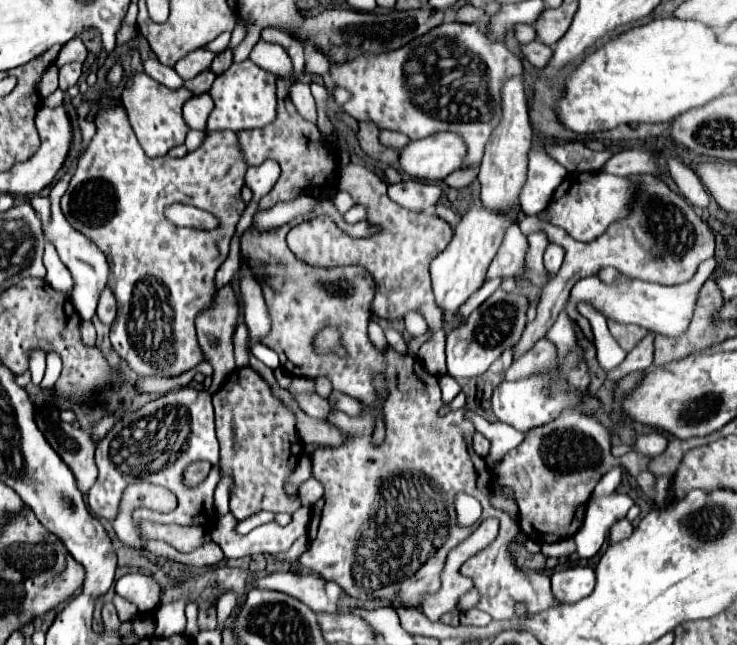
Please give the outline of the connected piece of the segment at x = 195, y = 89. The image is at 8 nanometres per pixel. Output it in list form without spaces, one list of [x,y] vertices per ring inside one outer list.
[[[206,70],[206,72],[200,72],[200,74],[198,74],[196,78],[192,78],[192,80],[186,80],[184,86],[186,86],[188,90],[192,90],[192,94],[202,94],[202,92],[208,92],[208,90],[210,90],[214,78],[216,78],[216,74],[210,72],[210,70]]]

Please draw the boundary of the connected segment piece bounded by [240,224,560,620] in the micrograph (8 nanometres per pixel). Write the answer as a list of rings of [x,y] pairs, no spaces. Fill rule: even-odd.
[[[284,224],[284,226],[276,228],[276,230],[266,230],[266,232],[262,232],[262,230],[250,226],[248,232],[244,232],[242,238],[240,238],[240,260],[242,260],[242,264],[248,266],[250,272],[254,272],[254,278],[256,278],[258,284],[262,286],[262,290],[264,290],[264,300],[266,300],[266,304],[268,304],[268,308],[270,308],[270,314],[272,314],[272,330],[268,332],[268,336],[262,338],[262,344],[278,352],[280,364],[282,364],[290,374],[294,374],[294,376],[308,376],[308,378],[314,378],[314,380],[320,378],[320,376],[326,376],[326,378],[332,382],[332,388],[334,388],[334,390],[352,396],[354,400],[362,402],[362,406],[364,406],[362,418],[350,418],[350,416],[346,416],[346,414],[332,412],[332,414],[328,416],[328,422],[334,424],[334,426],[346,436],[346,442],[340,444],[340,446],[336,446],[336,448],[334,448],[334,446],[318,446],[318,448],[314,450],[314,454],[310,456],[310,460],[312,460],[312,476],[314,476],[316,480],[320,480],[320,482],[326,486],[326,494],[324,494],[324,508],[322,508],[318,538],[316,538],[316,544],[314,544],[314,556],[318,556],[318,558],[308,558],[308,560],[304,560],[304,556],[302,556],[302,558],[300,558],[302,568],[306,568],[306,570],[310,570],[310,572],[316,572],[316,574],[324,576],[326,580],[338,582],[346,594],[350,594],[352,598],[360,598],[360,600],[384,598],[384,592],[382,592],[382,590],[366,590],[366,588],[390,588],[390,584],[394,584],[394,586],[392,586],[392,588],[396,588],[394,596],[400,600],[402,606],[406,606],[406,608],[420,608],[420,604],[422,604],[422,594],[436,594],[436,592],[440,590],[440,572],[442,572],[442,568],[444,568],[444,560],[446,560],[448,552],[450,552],[456,544],[460,544],[464,538],[468,538],[468,536],[474,532],[474,528],[478,526],[478,522],[472,524],[472,526],[466,526],[466,528],[462,528],[462,526],[458,524],[458,516],[456,516],[456,508],[454,508],[454,498],[456,498],[456,494],[466,492],[466,494],[470,494],[470,496],[474,496],[474,498],[480,500],[480,504],[482,504],[482,516],[480,516],[480,520],[490,518],[490,516],[494,516],[494,518],[500,520],[500,534],[498,534],[498,538],[494,540],[494,544],[490,544],[486,550],[482,550],[482,552],[478,552],[478,554],[474,556],[474,588],[480,592],[480,600],[478,600],[476,608],[482,610],[482,612],[488,612],[494,620],[512,620],[512,618],[522,618],[522,616],[516,614],[516,604],[524,604],[524,606],[526,606],[524,618],[530,618],[530,616],[534,616],[534,614],[538,614],[538,612],[542,612],[542,610],[548,610],[548,608],[558,606],[560,602],[558,602],[558,600],[554,598],[554,594],[552,594],[548,574],[544,574],[544,572],[522,572],[522,570],[516,566],[514,556],[510,554],[510,544],[516,544],[516,538],[520,536],[518,522],[512,520],[506,512],[502,512],[502,510],[498,510],[498,508],[494,508],[494,506],[490,504],[490,488],[486,488],[486,490],[482,488],[482,490],[480,490],[480,486],[478,486],[478,470],[476,470],[476,464],[474,464],[474,448],[472,448],[472,438],[474,438],[474,434],[476,434],[476,428],[474,428],[472,420],[466,418],[466,410],[468,410],[468,408],[450,410],[444,418],[438,418],[438,410],[446,406],[444,400],[442,400],[442,394],[440,394],[438,378],[432,376],[432,374],[428,374],[428,372],[424,372],[424,368],[422,368],[422,364],[418,362],[416,356],[412,356],[412,354],[402,354],[402,352],[394,350],[392,346],[376,348],[376,346],[370,342],[370,338],[368,338],[368,322],[370,322],[370,316],[372,316],[372,308],[370,308],[370,306],[372,306],[372,298],[374,298],[374,294],[376,294],[374,278],[372,278],[362,266],[318,268],[318,266],[308,266],[306,262],[300,262],[300,260],[296,258],[296,254],[292,254],[292,252],[288,250],[288,246],[286,246],[286,234],[288,234],[290,228],[292,228],[292,224]],[[330,324],[340,326],[342,340],[344,340],[344,346],[346,346],[346,358],[338,358],[338,356],[324,356],[324,358],[320,358],[320,356],[316,356],[314,350],[312,350],[312,336],[316,336],[316,332],[322,330],[322,326],[330,326]],[[374,376],[384,376],[384,378],[386,378],[386,390],[388,390],[384,402],[380,402],[382,408],[384,408],[384,410],[382,410],[382,416],[384,416],[384,424],[386,424],[386,438],[384,438],[384,442],[382,442],[380,446],[374,446],[374,444],[372,444],[372,434],[374,434],[374,426],[376,426],[376,412],[374,412],[374,406],[376,406],[376,400],[378,400],[378,392],[376,392],[376,386],[374,386]]]

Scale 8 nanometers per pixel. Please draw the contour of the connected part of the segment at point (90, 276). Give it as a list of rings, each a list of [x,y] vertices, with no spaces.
[[[68,172],[52,190],[50,190],[50,222],[42,226],[42,232],[44,232],[44,238],[56,248],[60,260],[66,264],[66,268],[70,270],[72,278],[74,278],[74,292],[70,296],[72,304],[74,304],[74,310],[80,314],[82,320],[92,320],[96,316],[96,304],[98,304],[98,298],[100,298],[100,292],[104,290],[106,286],[106,278],[108,278],[108,262],[106,262],[106,256],[96,248],[92,246],[92,242],[88,238],[84,238],[84,234],[76,232],[68,220],[64,218],[62,210],[60,210],[60,198],[62,194],[66,192],[68,188],[68,182],[72,178],[72,172]]]

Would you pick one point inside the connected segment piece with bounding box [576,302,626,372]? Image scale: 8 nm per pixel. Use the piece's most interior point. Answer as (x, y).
(609, 353)

